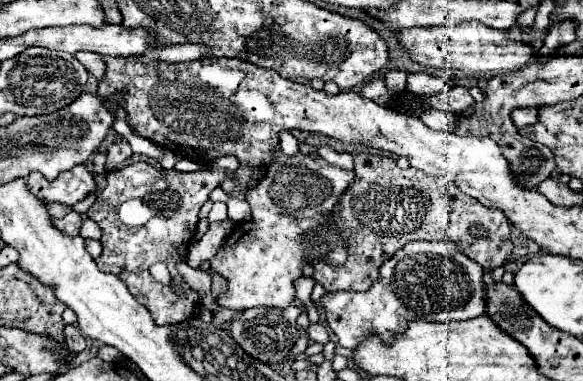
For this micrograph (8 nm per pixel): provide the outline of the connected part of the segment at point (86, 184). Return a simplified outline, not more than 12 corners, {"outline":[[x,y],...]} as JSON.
{"outline":[[84,165],[54,181],[28,175],[28,191],[42,201],[74,205],[96,181]]}

